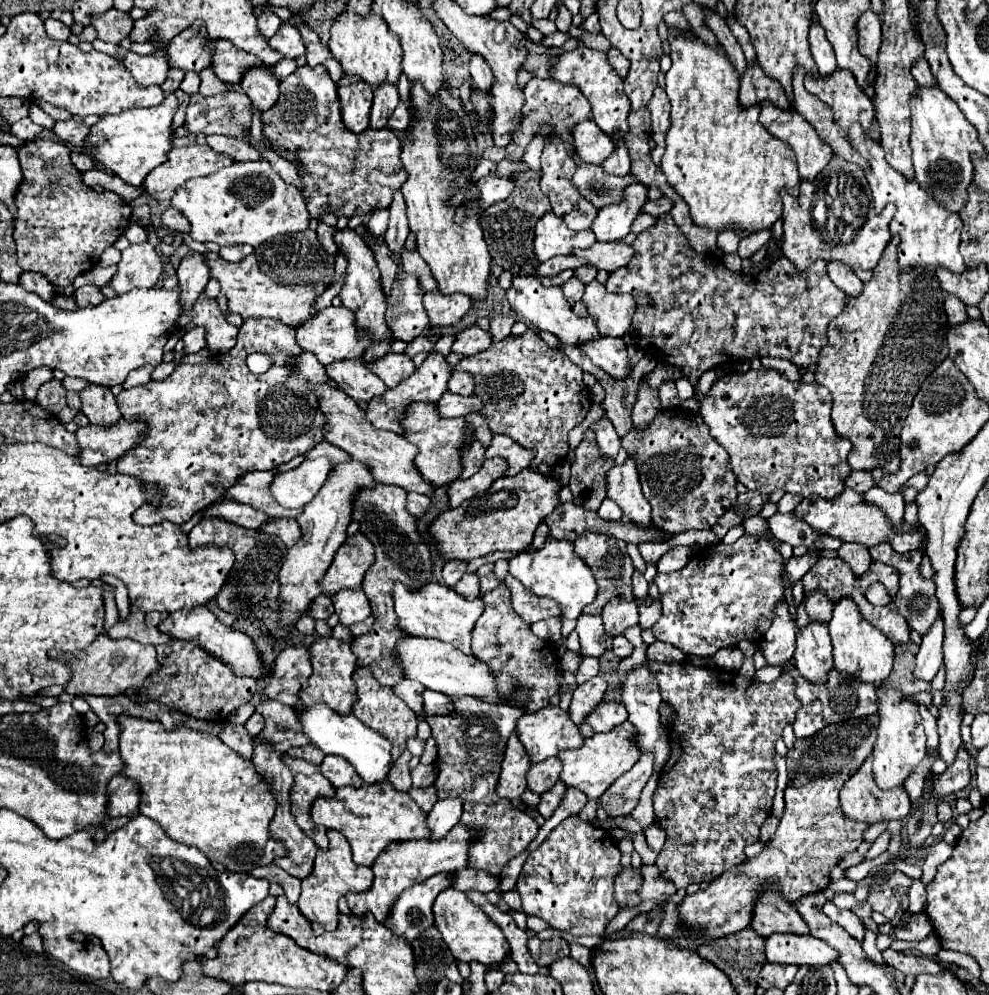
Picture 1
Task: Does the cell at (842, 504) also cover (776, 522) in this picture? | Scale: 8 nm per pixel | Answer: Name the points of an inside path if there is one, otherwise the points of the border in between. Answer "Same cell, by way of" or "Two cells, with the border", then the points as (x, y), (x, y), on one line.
Two cells, with the border (793, 512), (794, 516), (807, 522), (817, 533), (836, 537), (844, 542)

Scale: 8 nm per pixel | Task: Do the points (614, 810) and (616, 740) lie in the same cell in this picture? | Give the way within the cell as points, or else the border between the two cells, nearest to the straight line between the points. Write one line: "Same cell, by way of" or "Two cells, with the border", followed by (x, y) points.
Two cells, with the border (599, 800), (601, 795), (606, 793), (607, 789), (610, 789), (611, 785), (619, 777), (628, 773), (637, 764), (642, 753)

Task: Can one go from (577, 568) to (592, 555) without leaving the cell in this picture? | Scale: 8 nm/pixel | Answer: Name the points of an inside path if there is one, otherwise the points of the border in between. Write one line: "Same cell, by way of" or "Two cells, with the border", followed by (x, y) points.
Two cells, with the border (574, 543), (577, 555), (591, 567), (595, 581), (598, 583), (598, 593), (595, 601), (583, 609), (583, 614)

